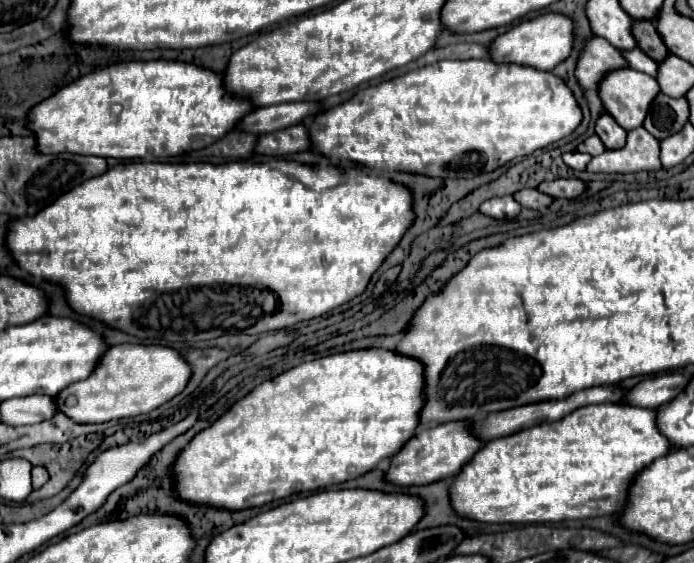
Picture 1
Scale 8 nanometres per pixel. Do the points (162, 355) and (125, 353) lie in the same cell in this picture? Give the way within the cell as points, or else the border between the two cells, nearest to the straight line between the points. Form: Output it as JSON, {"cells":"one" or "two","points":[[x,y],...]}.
{"cells":"one","points":[[147,352]]}

